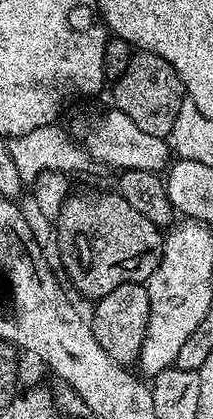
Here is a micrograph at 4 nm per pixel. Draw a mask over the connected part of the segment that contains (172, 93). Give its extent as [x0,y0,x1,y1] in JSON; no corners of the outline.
[111,51,186,138]

